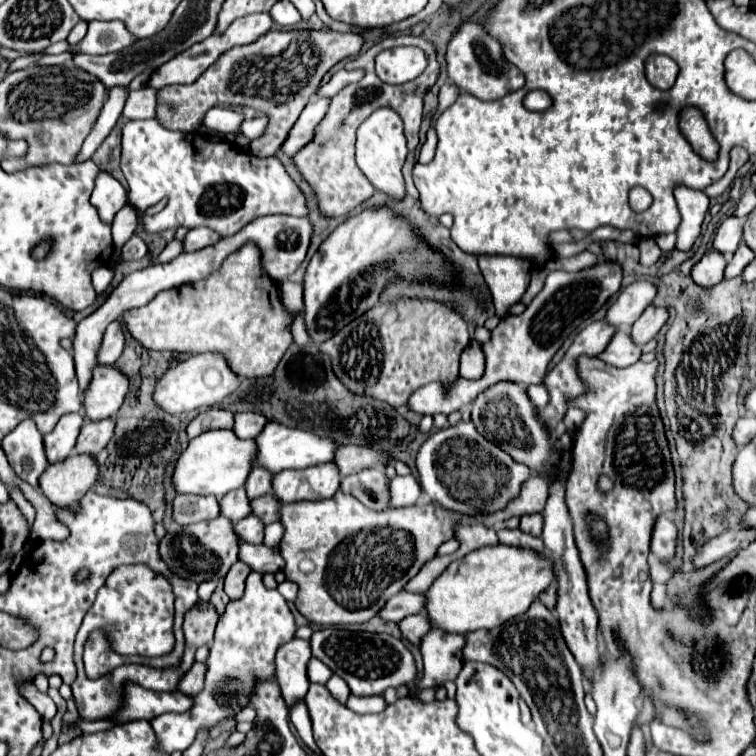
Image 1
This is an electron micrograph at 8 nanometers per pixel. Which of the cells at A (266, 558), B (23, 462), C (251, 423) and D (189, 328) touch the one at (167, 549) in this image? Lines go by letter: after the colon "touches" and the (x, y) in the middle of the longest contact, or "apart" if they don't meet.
A: touches (239, 550)
B: apart
C: apart
D: apart

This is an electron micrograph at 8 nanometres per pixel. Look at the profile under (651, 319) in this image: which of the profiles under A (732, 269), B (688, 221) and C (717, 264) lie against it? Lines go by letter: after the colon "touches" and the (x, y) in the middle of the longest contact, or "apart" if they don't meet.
A: apart
B: apart
C: apart

